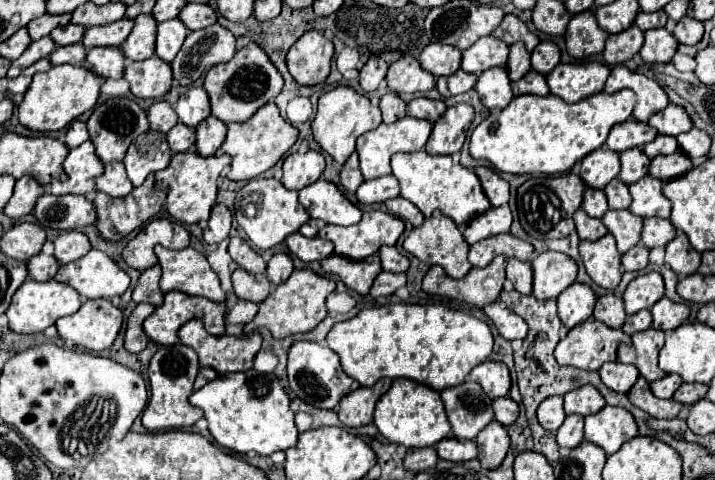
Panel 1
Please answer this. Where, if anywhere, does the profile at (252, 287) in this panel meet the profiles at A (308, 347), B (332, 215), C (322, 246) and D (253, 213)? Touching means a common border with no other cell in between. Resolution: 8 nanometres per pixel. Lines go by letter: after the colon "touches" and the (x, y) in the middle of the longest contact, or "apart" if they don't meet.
A: apart
B: apart
C: apart
D: apart

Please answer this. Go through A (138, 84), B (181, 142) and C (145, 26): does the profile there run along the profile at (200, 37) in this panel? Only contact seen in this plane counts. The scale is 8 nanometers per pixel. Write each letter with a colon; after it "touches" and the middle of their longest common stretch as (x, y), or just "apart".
A: touches (172, 72)
B: apart
C: apart

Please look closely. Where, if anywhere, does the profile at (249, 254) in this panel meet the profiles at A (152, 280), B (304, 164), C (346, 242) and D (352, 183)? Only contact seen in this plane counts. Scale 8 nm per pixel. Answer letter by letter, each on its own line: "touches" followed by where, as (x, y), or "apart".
A: apart
B: apart
C: apart
D: apart

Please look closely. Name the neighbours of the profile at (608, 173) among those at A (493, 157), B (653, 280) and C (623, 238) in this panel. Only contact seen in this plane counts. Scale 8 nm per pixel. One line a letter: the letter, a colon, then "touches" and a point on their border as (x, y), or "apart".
A: touches (591, 152)
B: apart
C: apart

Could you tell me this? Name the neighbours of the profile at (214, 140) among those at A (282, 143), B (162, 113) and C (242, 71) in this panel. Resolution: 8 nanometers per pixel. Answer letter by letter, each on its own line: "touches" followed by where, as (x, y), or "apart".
A: touches (225, 135)
B: apart
C: touches (218, 118)

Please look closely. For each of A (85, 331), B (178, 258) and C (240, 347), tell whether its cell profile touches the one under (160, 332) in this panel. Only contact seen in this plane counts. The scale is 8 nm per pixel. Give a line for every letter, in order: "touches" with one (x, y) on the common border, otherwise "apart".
A: apart
B: touches (195, 294)
C: touches (203, 327)

